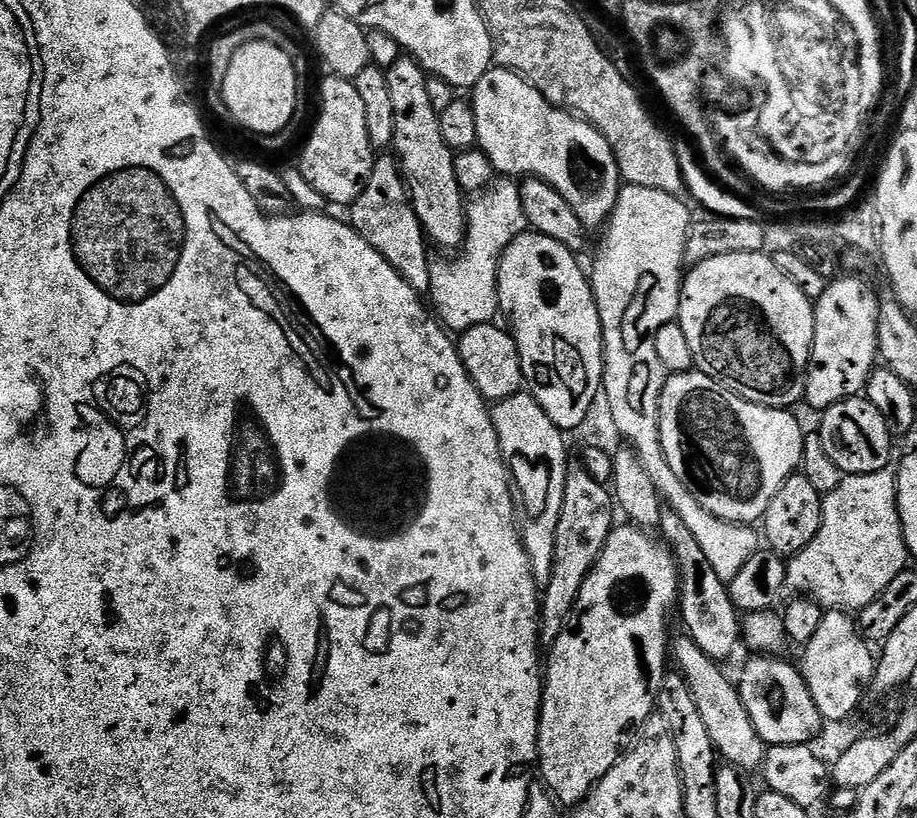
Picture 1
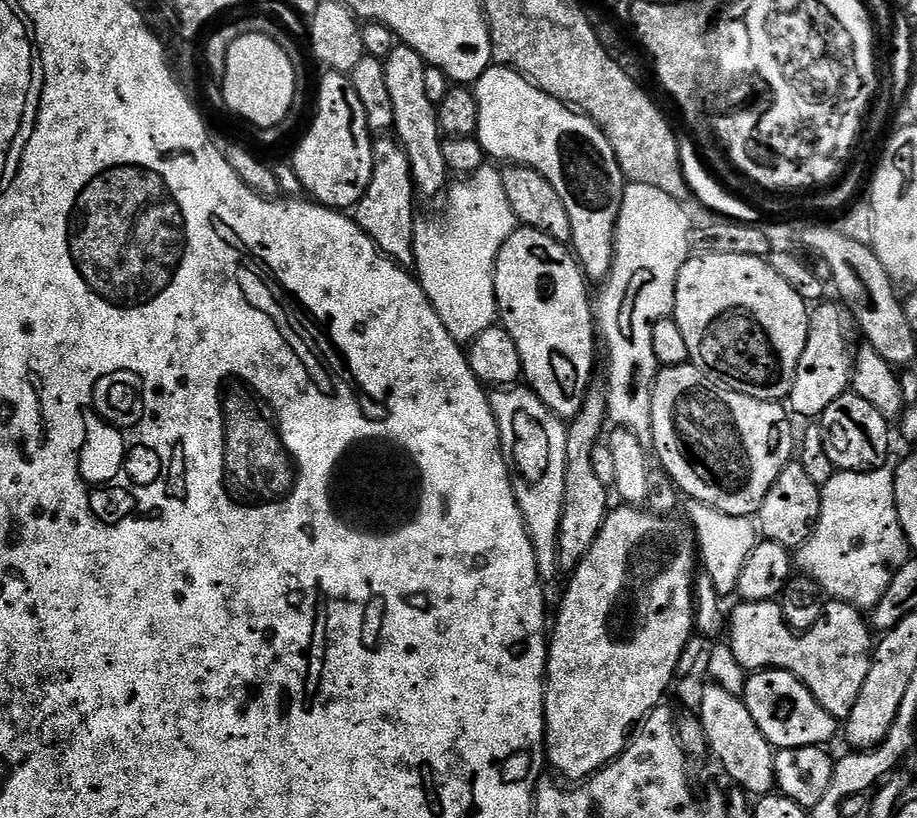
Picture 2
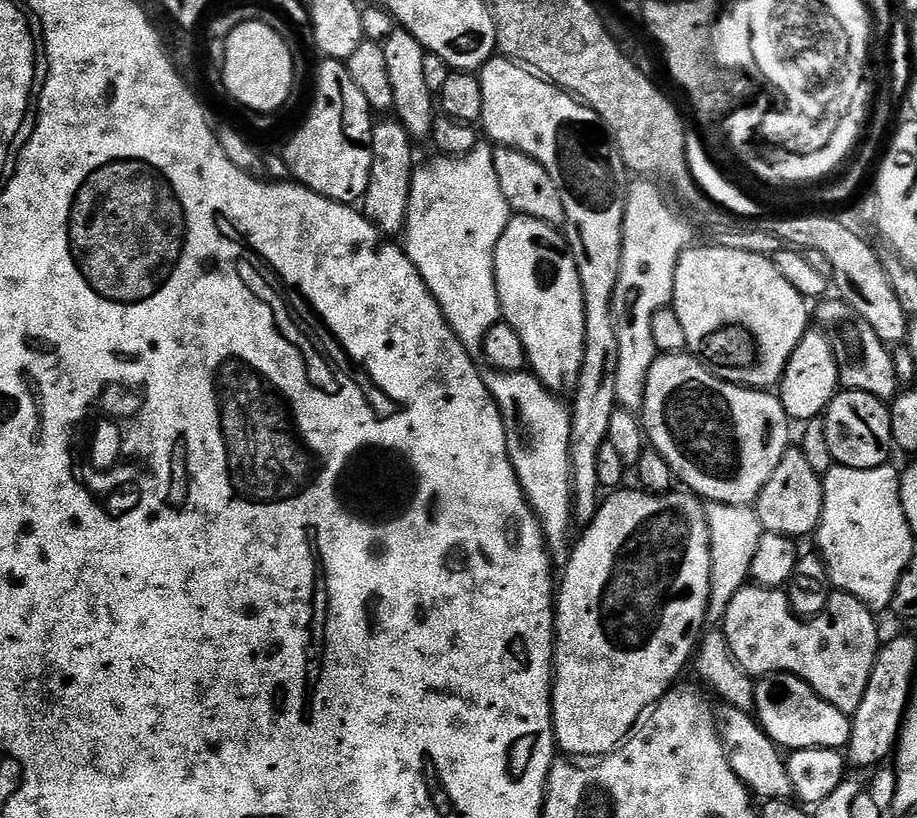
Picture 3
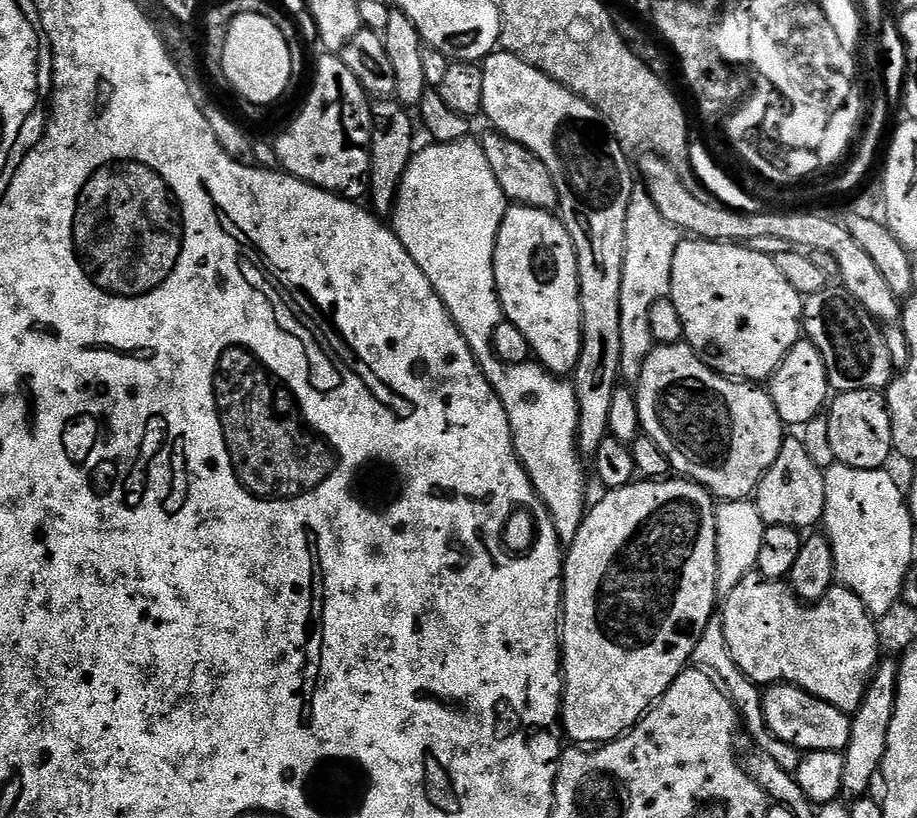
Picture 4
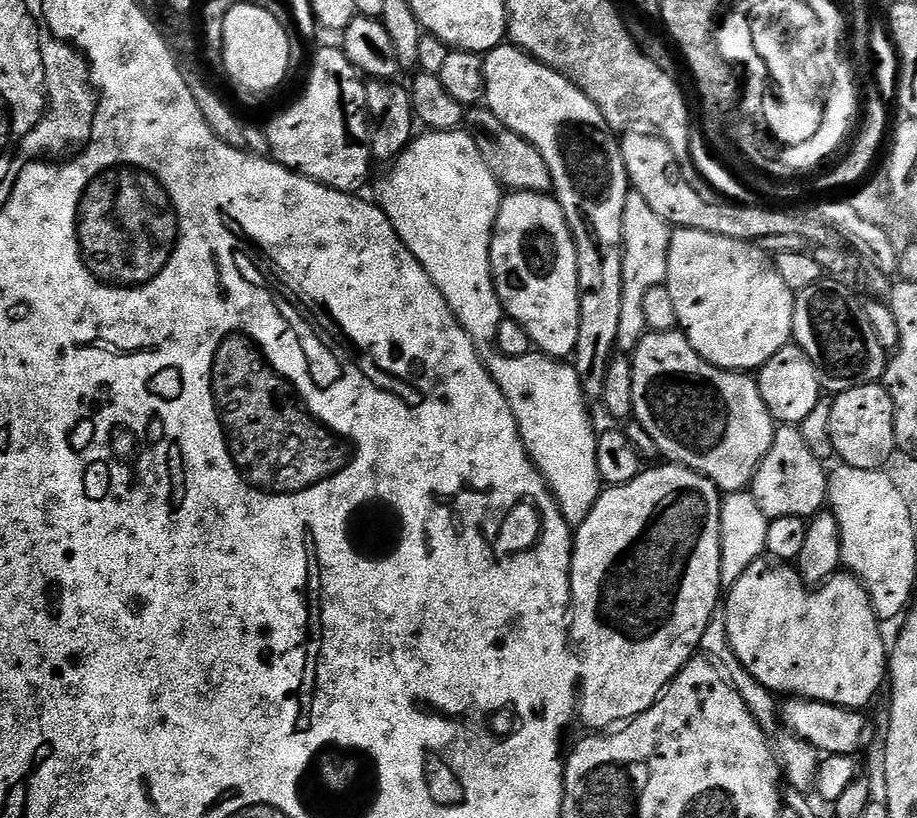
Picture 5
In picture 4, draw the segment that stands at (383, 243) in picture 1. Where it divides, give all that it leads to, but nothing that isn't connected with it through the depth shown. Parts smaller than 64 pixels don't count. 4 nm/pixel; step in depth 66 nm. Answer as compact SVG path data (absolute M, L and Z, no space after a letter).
M380 98L372 104L372 161L368 171L368 182L370 185L370 201L372 200L373 204L371 204L371 207L380 214L391 213L392 209L395 208L400 183L414 155L414 147L412 148L412 143L416 140L415 134L412 133L414 116L413 113L411 116L408 112L411 111L395 98Z

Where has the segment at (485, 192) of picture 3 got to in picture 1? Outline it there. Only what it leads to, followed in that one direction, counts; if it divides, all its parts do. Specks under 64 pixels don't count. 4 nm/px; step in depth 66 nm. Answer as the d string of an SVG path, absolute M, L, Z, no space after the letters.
M497 179L471 197L466 208L463 248L459 249L455 258L433 259L430 270L431 307L434 312L436 307L435 315L449 333L459 334L470 330L470 326L491 324L497 319L500 299L496 279L500 259L510 242L514 242L514 238L518 238L527 228L528 219L522 210L520 190L515 179Z

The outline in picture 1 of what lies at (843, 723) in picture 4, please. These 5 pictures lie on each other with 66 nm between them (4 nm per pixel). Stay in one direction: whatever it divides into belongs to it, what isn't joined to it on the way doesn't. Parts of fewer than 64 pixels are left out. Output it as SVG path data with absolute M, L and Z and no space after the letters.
M756 654L753 660L740 672L738 689L750 722L765 745L773 744L808 744L819 735L822 717L818 706L814 706L814 698L810 698L808 683L800 674L795 663L787 664L784 660L776 660L772 654Z

